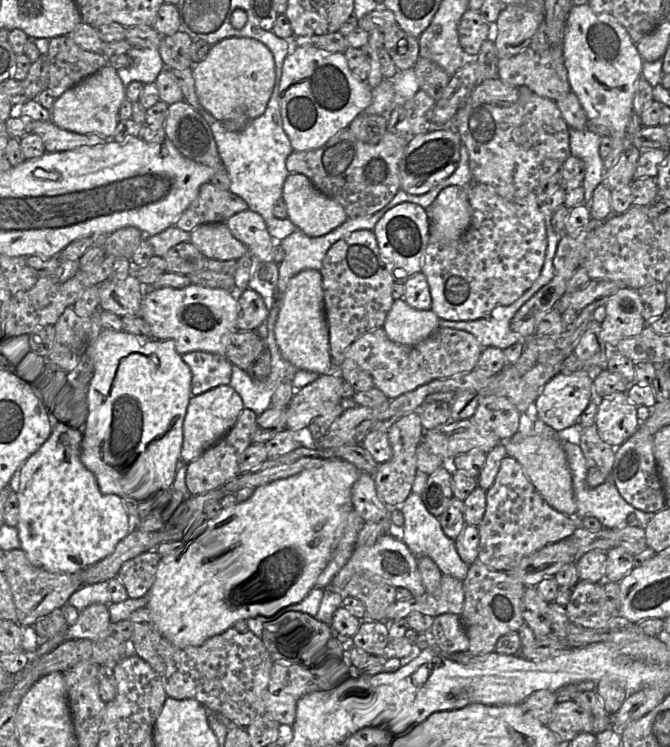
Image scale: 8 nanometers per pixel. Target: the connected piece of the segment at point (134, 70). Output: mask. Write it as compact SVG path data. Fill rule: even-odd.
M132 47L126 54L132 59L132 64L117 70L125 87L132 81L139 81L143 84L155 82L164 69L164 62L158 49Z

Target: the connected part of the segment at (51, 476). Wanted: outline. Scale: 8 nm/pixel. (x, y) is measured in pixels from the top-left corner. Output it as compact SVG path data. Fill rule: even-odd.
M63 415L55 422L50 436L40 449L29 457L19 468L20 486L17 492L19 502L17 530L20 540L20 549L23 550L32 565L41 567L49 572L70 574L82 571L84 568L110 555L114 551L116 545L130 533L130 514L124 499L118 492L104 491L96 475L87 467L81 458L81 445L84 434L84 423L75 420L71 415Z

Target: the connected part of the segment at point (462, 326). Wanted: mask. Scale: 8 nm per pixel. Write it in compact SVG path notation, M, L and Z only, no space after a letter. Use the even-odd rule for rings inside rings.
M546 203L540 204L540 211L544 216L545 223L545 231L547 238L547 246L545 252L545 259L543 263L543 267L537 279L533 282L533 284L512 304L508 306L499 306L492 310L491 314L488 317L476 319L476 320L468 320L468 321L450 321L440 319L440 327L444 328L453 328L458 330L463 330L472 334L482 348L487 347L495 347L504 350L505 348L515 344L518 341L524 339L520 334L514 332L510 328L510 322L516 312L544 285L550 282L554 276L554 267L553 267L553 259L555 256L555 252L557 249L557 244L562 237L561 233L557 233L554 231L551 225L551 217L553 210L549 208Z

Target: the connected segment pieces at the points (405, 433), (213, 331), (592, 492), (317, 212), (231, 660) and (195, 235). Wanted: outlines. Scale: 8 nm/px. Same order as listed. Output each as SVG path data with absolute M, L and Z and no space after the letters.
M411 412L403 416L387 432L393 456L390 461L378 465L373 479L379 499L389 508L399 508L412 493L412 485L417 472L416 450L423 432L419 412Z
M195 284L182 289L163 287L145 293L141 300L140 316L149 325L154 339L172 339L181 355L204 351L225 356L231 335L237 333L239 305L230 291Z
M562 440L562 445L572 475L573 490L577 504L577 511L574 516L576 520L579 521L584 517L592 516L597 518L603 527L609 529L618 529L626 527L628 525L628 515L634 514L639 521L638 527L644 529L647 523L653 517L654 513L644 512L627 503L620 495L614 482L610 479L594 488L590 488L586 483L588 468L580 446L567 440Z
M290 173L287 176L283 184L282 200L286 204L288 218L309 237L323 236L348 219L341 204L320 192L303 174Z
M147 607L133 611L129 620L134 627L131 639L134 652L158 673L168 697L195 699L210 713L223 716L241 728L265 714L264 692L274 661L263 638L230 627L202 645L180 648L158 631Z
M225 222L201 224L190 233L190 240L206 257L216 260L238 260L248 254L245 244L236 239Z

